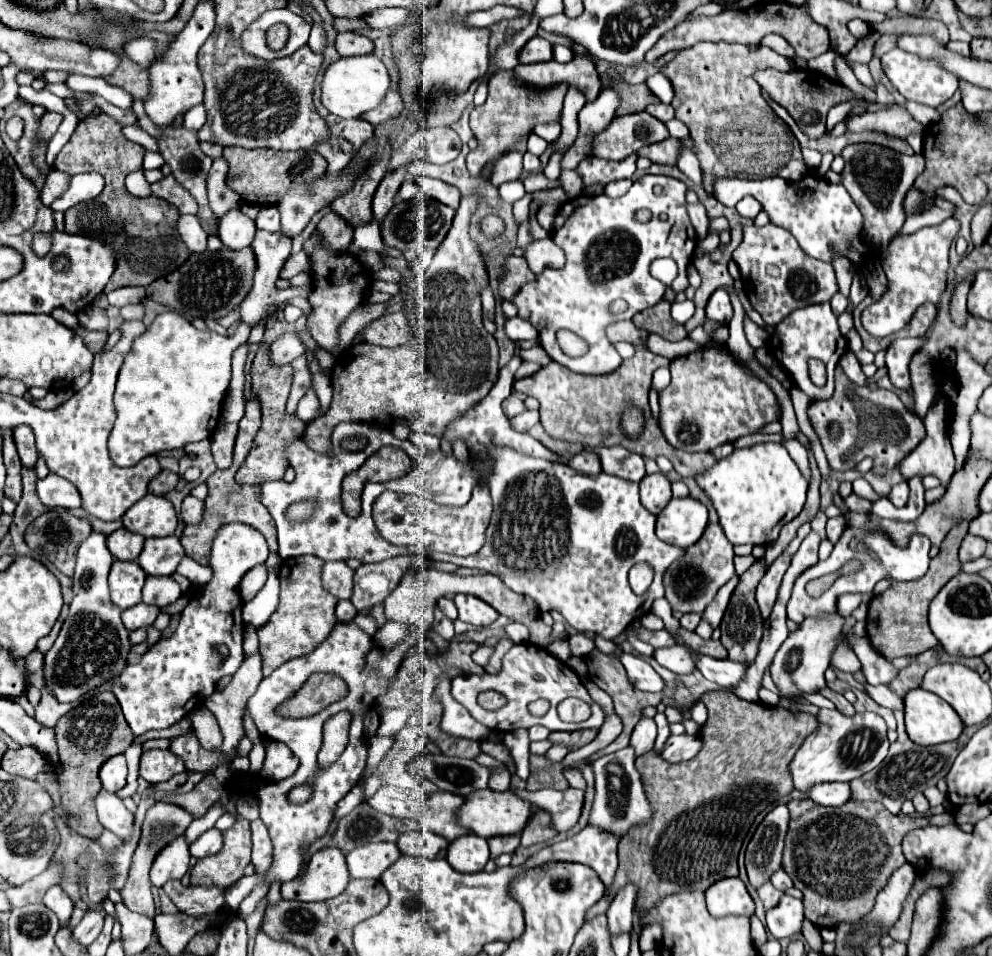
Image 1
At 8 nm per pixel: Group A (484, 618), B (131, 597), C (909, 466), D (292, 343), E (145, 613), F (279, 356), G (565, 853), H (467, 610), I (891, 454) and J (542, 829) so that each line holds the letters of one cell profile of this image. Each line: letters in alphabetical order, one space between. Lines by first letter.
A H
B
C
D F
E
G
I
J

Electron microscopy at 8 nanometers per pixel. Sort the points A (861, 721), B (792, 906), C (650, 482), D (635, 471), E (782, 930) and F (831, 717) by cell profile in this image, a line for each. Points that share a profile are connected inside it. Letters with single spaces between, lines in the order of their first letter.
A F
B E
C
D

